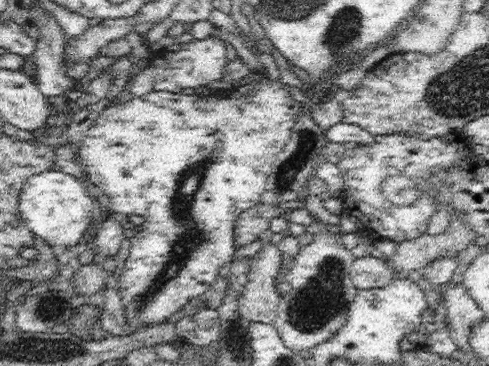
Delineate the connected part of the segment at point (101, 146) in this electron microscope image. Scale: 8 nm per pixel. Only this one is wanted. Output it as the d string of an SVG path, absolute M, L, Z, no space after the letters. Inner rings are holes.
M267 77L260 82L231 86L221 95L209 97L152 91L107 106L86 132L78 155L89 184L95 192L107 195L112 212L140 215L144 219L130 239L131 249L120 258L123 271L117 284L132 332L165 323L188 302L205 294L218 279L220 270L231 263L236 252L234 223L240 213L259 204L276 155L287 145L290 131L303 111L303 104L293 99L279 82ZM195 175L197 181L189 183ZM195 183L197 189L185 189L187 185L195 187Z

